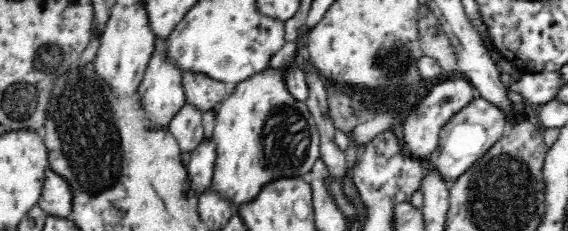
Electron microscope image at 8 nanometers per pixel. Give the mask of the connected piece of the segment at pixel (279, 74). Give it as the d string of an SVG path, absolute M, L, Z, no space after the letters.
M267 67L251 75L251 78L230 86L231 91L216 107L213 138L217 146L217 163L210 185L225 194L236 207L253 199L264 183L279 176L307 176L320 157L320 135L316 121L306 102L295 99L287 88L286 68Z

